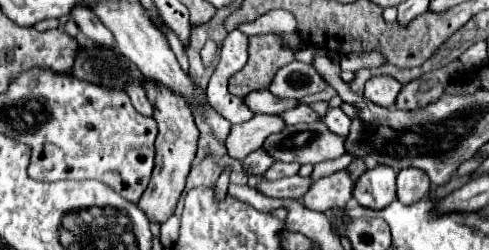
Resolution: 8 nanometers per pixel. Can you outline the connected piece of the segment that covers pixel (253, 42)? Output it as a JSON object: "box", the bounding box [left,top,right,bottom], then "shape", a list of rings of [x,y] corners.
{"box":[228,35,294,97],"shape":[[[252,35],[250,37],[250,57],[244,69],[240,69],[228,81],[228,89],[232,95],[244,97],[254,89],[266,87],[274,73],[294,61],[294,51],[282,45],[282,37],[278,35]]]}

